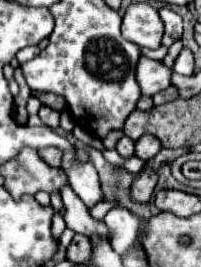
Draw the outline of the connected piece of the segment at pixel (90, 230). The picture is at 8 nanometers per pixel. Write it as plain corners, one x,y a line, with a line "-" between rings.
65,185
61,191
61,199
63,199
63,207
65,207
65,225
69,229
73,229
75,233
83,233
83,235
101,235
103,239
109,241
109,229
105,227
103,221
95,221
87,207
81,203
81,199
73,193
71,185

